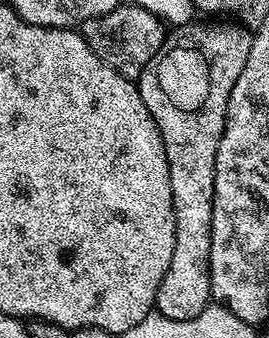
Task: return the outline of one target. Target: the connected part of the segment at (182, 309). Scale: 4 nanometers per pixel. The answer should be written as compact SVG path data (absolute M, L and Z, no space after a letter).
M189 22L177 27L173 31L176 33L173 36L171 33L165 39L162 47L154 54L154 58L150 58L150 62L138 77L140 97L146 106L146 110L150 110L150 114L158 126L160 137L164 143L164 153L168 159L168 169L170 170L170 190L172 191L172 209L174 210L174 254L170 258L170 266L166 270L164 280L158 286L155 311L160 312L163 316L171 320L189 320L190 318L194 318L198 314L202 314L202 310L207 308L212 300L212 283L210 282L210 234L212 233L212 215L214 214L214 166L216 165L216 151L218 150L220 133L224 130L224 115L228 113L228 99L234 90L234 82L238 82L238 74L242 74L242 66L246 66L246 58L250 54L250 46L252 45L253 38L253 33L247 27L241 26L236 22L228 22L232 24L196 23Z

